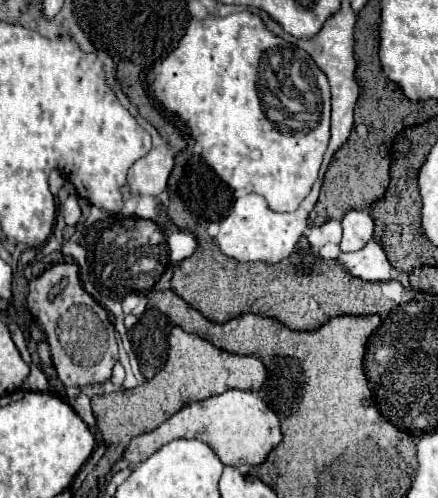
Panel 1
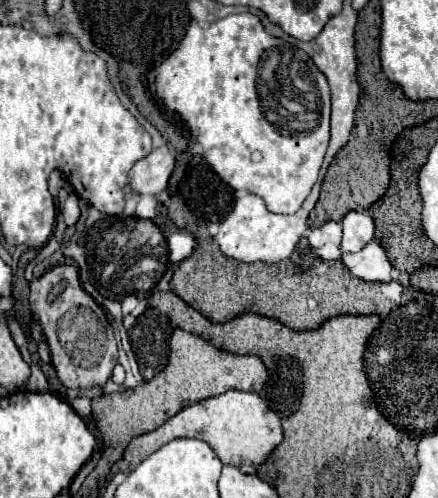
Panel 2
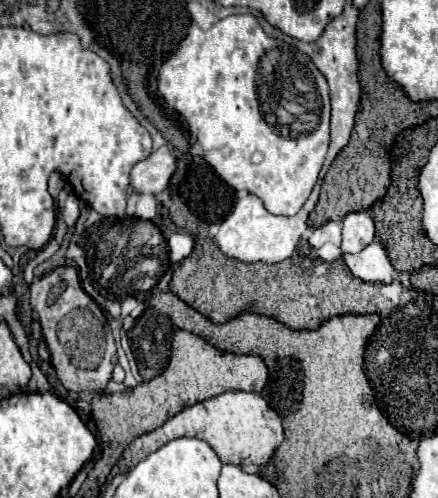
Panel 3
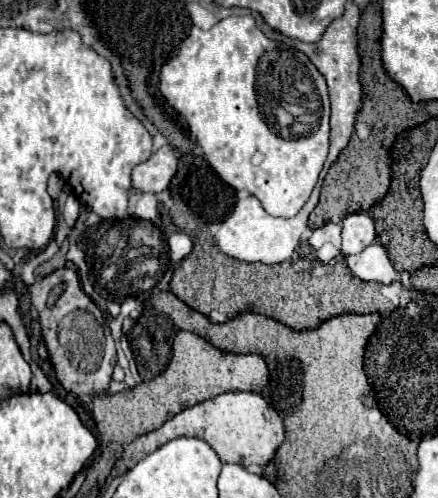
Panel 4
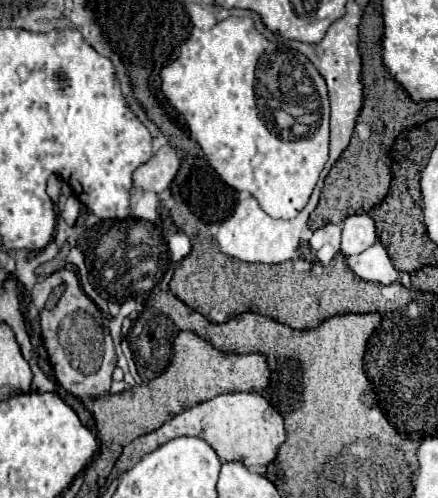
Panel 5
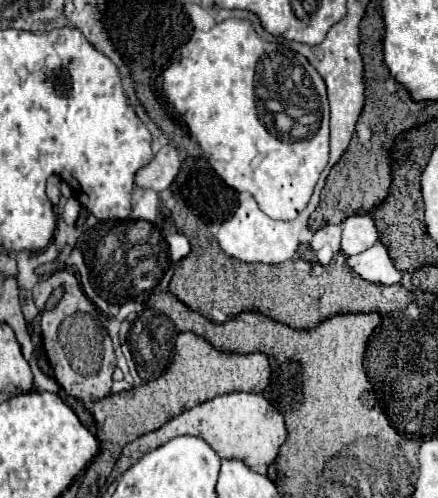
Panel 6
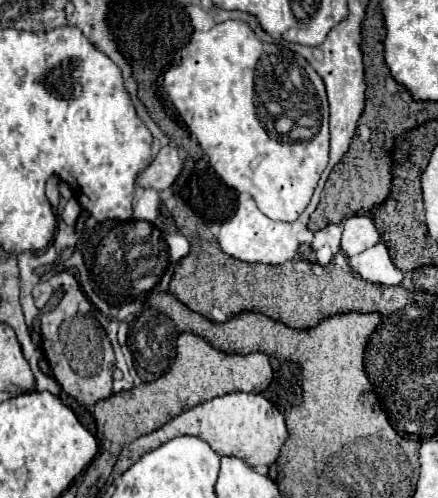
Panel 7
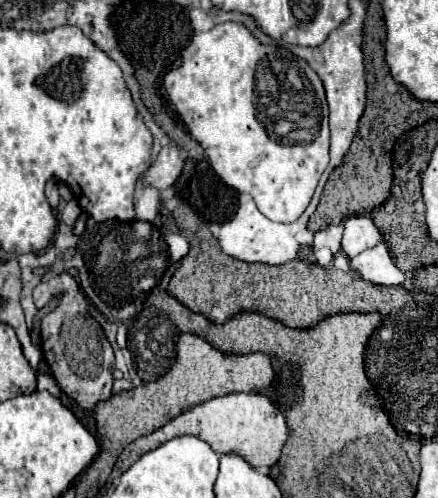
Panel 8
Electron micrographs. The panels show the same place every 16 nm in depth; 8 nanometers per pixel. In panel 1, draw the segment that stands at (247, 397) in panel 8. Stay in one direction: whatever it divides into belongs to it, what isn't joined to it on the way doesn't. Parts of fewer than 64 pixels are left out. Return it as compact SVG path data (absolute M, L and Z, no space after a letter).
M228 390L224 394L188 404L174 416L170 416L160 428L132 438L122 458L114 464L112 470L118 472L128 466L134 468L148 456L152 456L156 450L160 450L164 444L178 438L196 438L206 442L222 460L222 464L236 468L236 466L256 466L264 462L268 452L282 440L282 434L278 416L264 404L264 400L258 394L244 390Z

